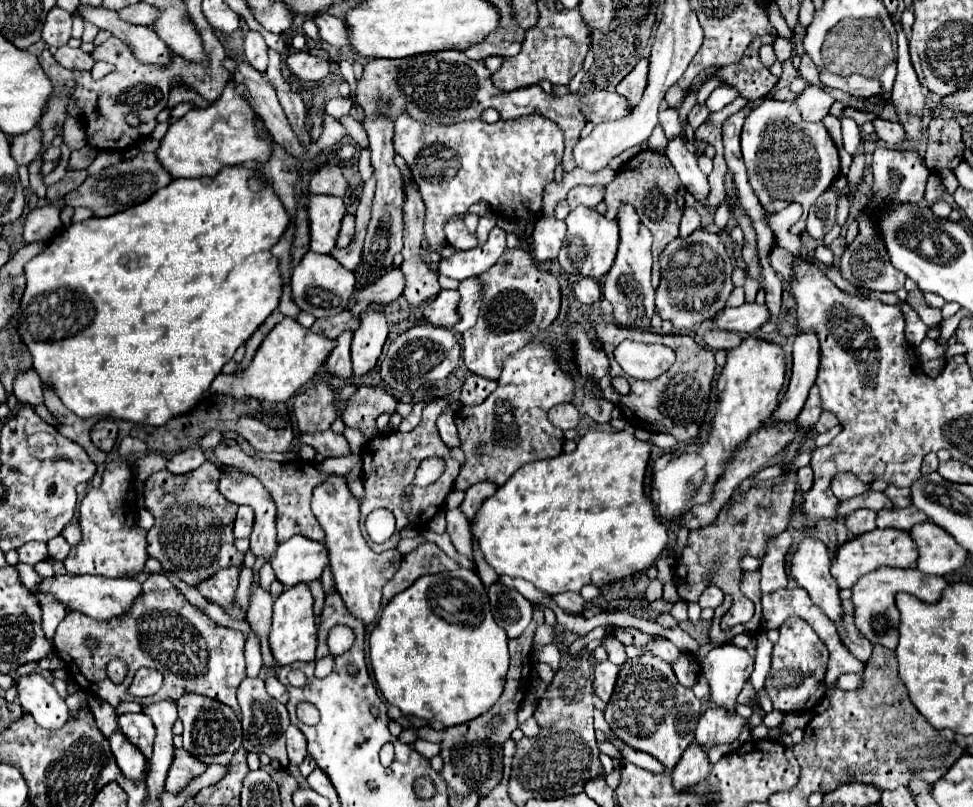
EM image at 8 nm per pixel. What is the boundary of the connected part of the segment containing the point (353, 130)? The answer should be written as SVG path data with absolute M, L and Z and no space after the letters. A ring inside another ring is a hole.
M344 116L344 118L340 118L340 122L350 130L350 138L352 138L358 146L368 148L368 136L364 134L364 126L362 126L360 122L356 122L352 116Z

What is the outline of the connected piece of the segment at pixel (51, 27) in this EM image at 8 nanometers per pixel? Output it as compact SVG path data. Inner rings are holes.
M54 6L44 22L44 30L42 30L42 40L50 46L50 48L60 48L66 46L70 40L70 28L72 28L72 16Z

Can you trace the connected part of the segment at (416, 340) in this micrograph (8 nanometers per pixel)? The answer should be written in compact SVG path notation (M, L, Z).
M416 324L404 334L400 334L388 348L382 364L380 364L380 380L382 386L400 400L404 394L414 394L428 382L444 380L460 366L462 346L458 334L448 328L430 326L430 324Z

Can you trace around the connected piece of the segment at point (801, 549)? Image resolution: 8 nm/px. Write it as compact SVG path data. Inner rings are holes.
M804 538L796 548L790 574L832 622L840 622L844 616L838 596L840 588L830 574L830 550L818 538Z

